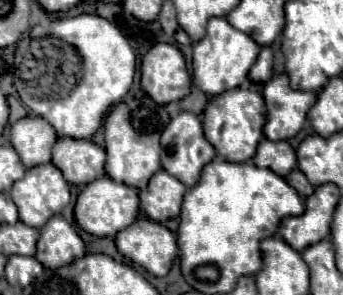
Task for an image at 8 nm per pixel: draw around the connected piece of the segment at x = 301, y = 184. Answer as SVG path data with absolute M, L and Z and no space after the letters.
M299 168L291 170L291 172L285 176L285 182L287 182L289 186L293 186L293 188L303 196L303 198L307 198L307 196L313 194L313 186L307 182L305 174L303 174Z

